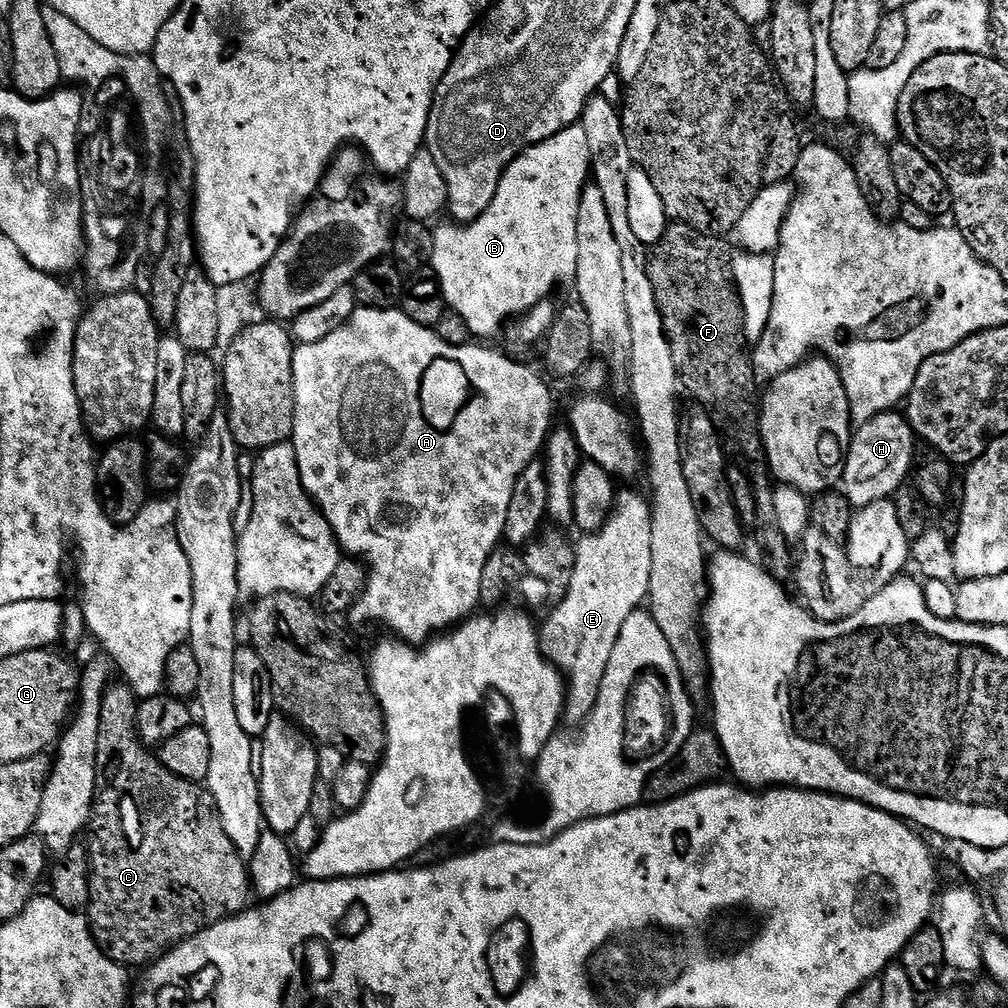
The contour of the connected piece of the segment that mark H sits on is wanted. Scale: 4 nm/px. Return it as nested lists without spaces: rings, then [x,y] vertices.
[[[899,411],[884,412],[876,416],[866,426],[855,429],[848,454],[844,462],[842,491],[853,509],[870,506],[870,502],[895,497],[905,487],[907,478],[914,468],[912,455],[916,452],[917,437],[911,426]]]

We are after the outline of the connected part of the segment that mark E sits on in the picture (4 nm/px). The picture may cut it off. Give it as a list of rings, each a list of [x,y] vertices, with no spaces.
[[[621,491],[616,497],[616,504],[612,507],[612,512],[608,516],[608,521],[602,525],[602,527],[596,529],[595,532],[589,532],[579,537],[579,542],[575,545],[576,561],[574,562],[574,576],[571,579],[569,592],[565,598],[562,599],[560,604],[555,605],[551,609],[552,613],[544,620],[544,625],[541,623],[538,628],[538,635],[540,638],[540,649],[542,654],[550,661],[556,668],[560,670],[560,673],[564,675],[566,681],[566,695],[564,698],[564,716],[575,726],[583,725],[584,721],[588,719],[588,716],[594,710],[596,705],[596,699],[600,693],[600,687],[602,686],[602,678],[606,676],[606,666],[610,666],[610,658],[614,654],[614,646],[618,642],[618,638],[622,634],[622,630],[628,627],[628,619],[637,615],[638,609],[636,608],[641,603],[642,605],[647,601],[648,591],[650,590],[650,558],[652,557],[652,551],[650,545],[652,542],[652,505],[647,495],[639,496],[636,492],[624,492]]]

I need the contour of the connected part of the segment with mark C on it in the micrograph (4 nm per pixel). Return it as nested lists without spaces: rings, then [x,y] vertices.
[[[112,682],[104,691],[102,698],[102,714],[98,714],[98,754],[96,755],[96,800],[92,803],[92,818],[90,821],[90,833],[92,841],[87,841],[88,859],[90,861],[90,898],[86,915],[92,930],[92,936],[96,940],[96,945],[101,951],[114,962],[132,966],[141,964],[147,966],[153,960],[160,959],[165,952],[174,944],[181,940],[189,940],[194,934],[198,934],[204,928],[218,923],[219,920],[227,920],[230,916],[237,916],[238,913],[249,907],[248,895],[253,895],[254,889],[250,883],[248,875],[248,865],[242,859],[236,847],[226,838],[222,830],[222,821],[216,812],[216,806],[212,802],[211,796],[199,784],[192,784],[189,780],[183,780],[167,772],[161,766],[159,759],[152,756],[149,749],[140,740],[136,733],[136,719],[138,718],[138,697],[136,691],[127,682]]]

